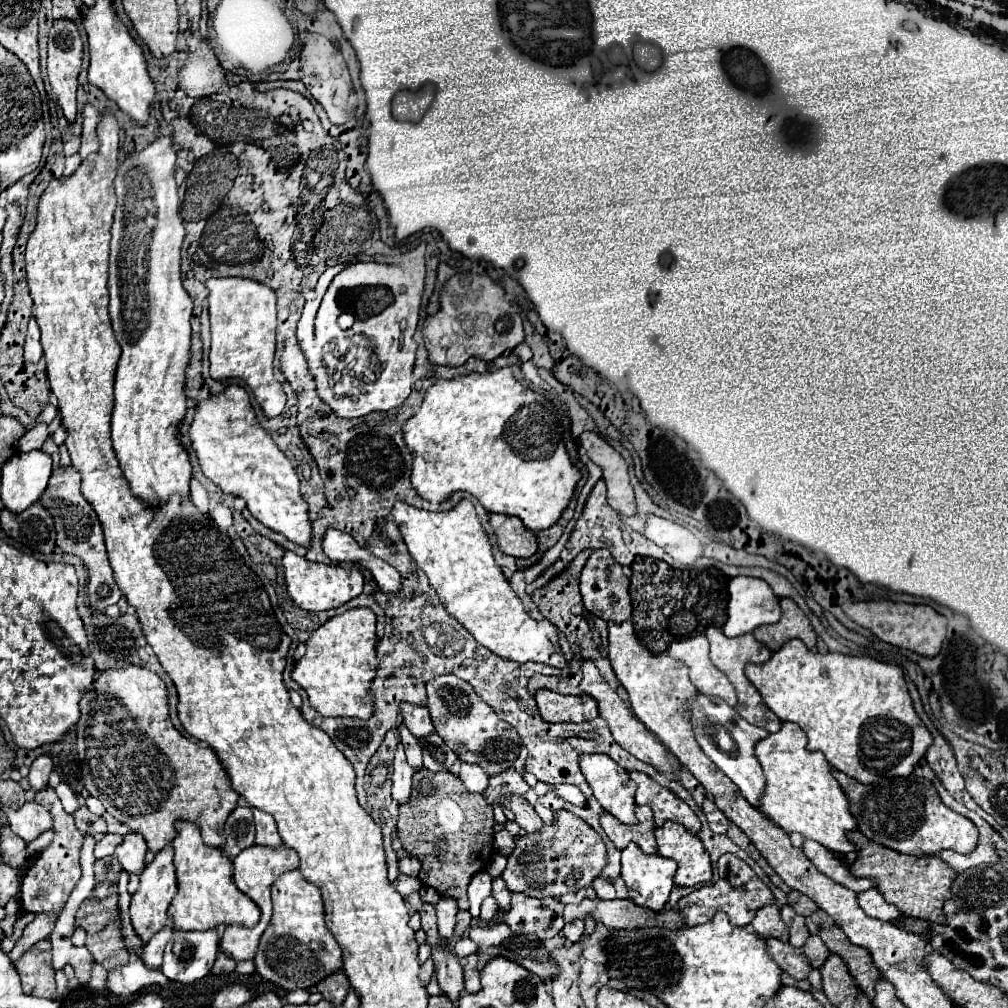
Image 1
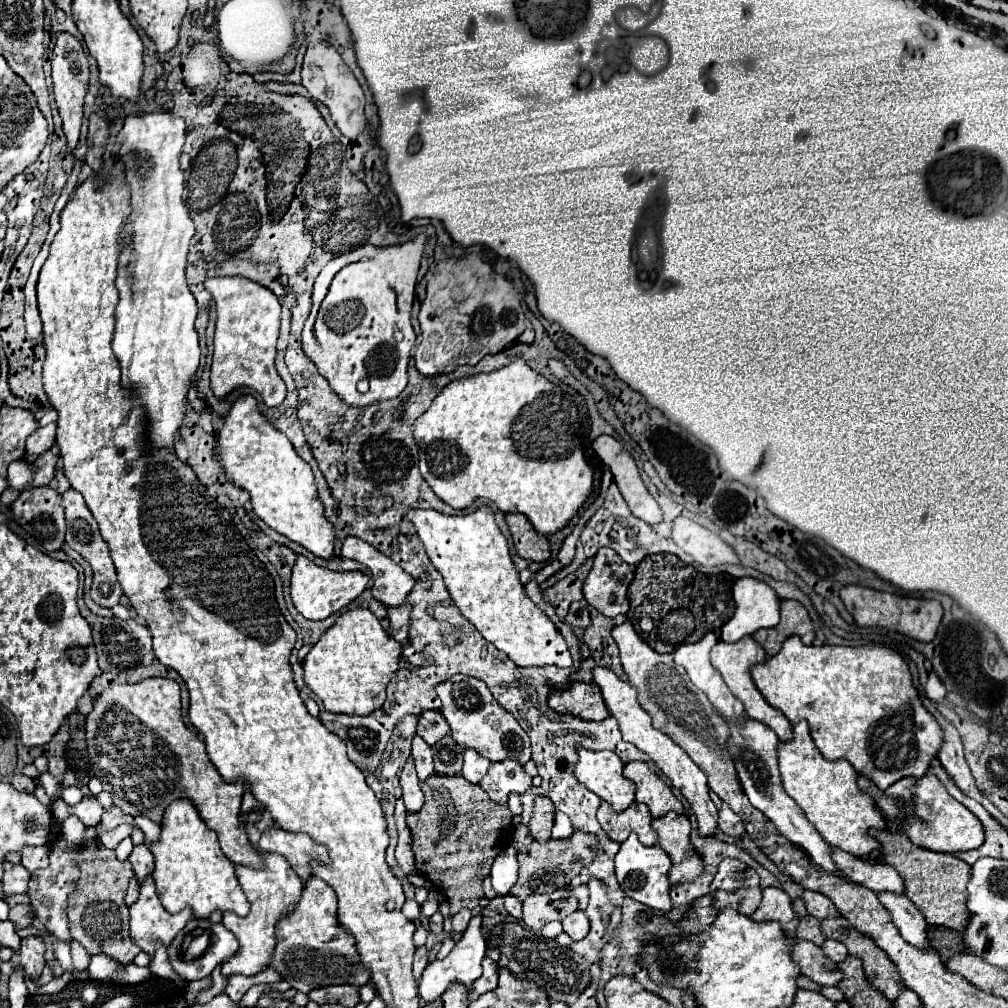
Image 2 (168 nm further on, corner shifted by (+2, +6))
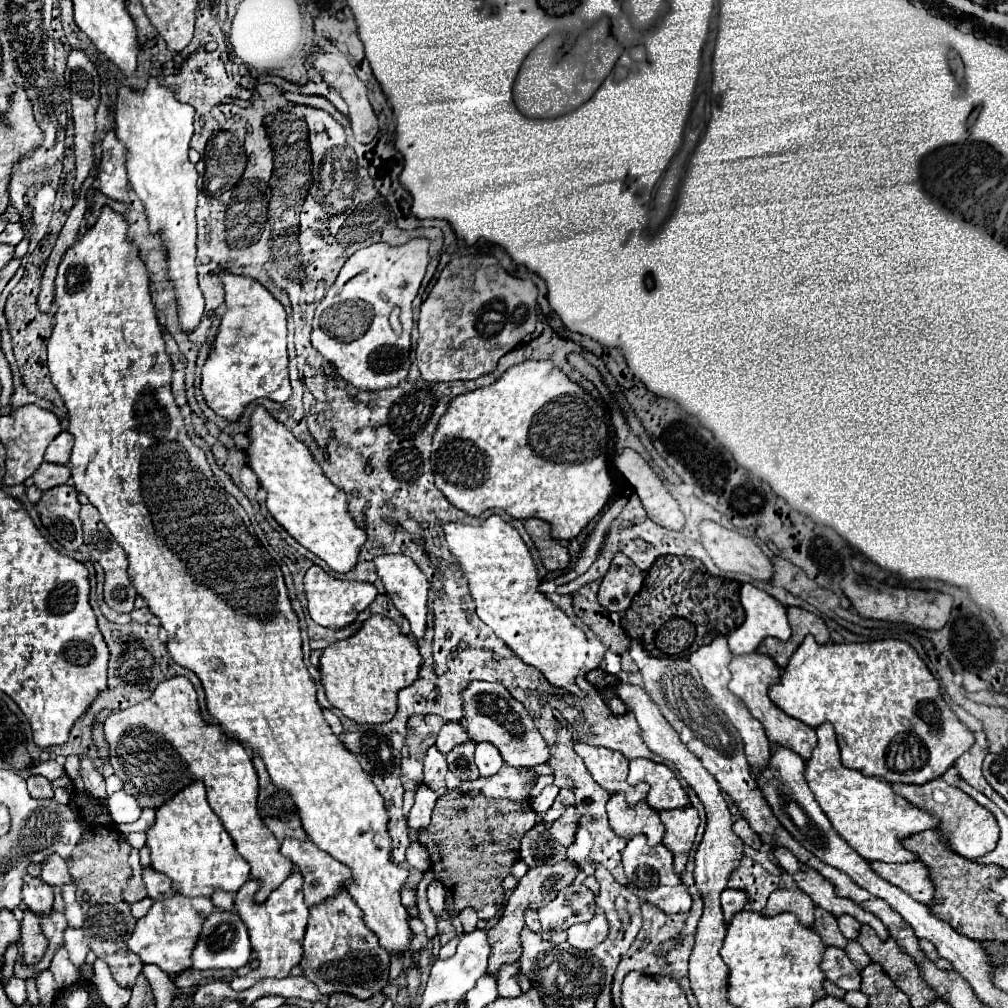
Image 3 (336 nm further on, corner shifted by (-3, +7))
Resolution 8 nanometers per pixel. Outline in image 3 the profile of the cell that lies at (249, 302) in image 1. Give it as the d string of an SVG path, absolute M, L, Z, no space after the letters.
M230 272L220 274L226 290L226 314L220 320L218 334L212 342L206 364L202 366L202 394L208 406L228 422L236 422L244 408L258 400L268 398L274 402L286 402L292 388L288 380L288 356L286 356L286 310L284 306L256 280L236 276Z

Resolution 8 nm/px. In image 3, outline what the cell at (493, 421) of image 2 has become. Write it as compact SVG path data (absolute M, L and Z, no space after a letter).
M528 360L518 366L512 366L510 370L504 372L504 376L486 388L478 388L474 392L460 394L458 398L452 400L448 412L442 416L438 430L434 434L434 446L432 446L432 470L436 472L436 486L444 492L444 496L462 512L470 516L480 516L482 512L490 508L500 508L512 518L540 518L552 524L552 536L554 540L572 540L576 538L586 524L606 506L614 492L614 484L610 480L608 472L608 460L610 460L610 426L608 426L608 414L606 410L592 398L590 392L586 392L580 384L572 382L560 368L554 366L552 360L546 362L536 362Z

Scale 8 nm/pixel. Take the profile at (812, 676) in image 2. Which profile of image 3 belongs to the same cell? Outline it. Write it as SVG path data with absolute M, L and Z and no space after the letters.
M806 636L782 670L780 682L770 688L770 700L810 728L830 722L838 734L842 764L864 772L864 776L878 776L892 784L926 784L940 778L974 744L974 734L954 716L944 700L940 682L932 676L918 652L904 640L816 644L814 636Z

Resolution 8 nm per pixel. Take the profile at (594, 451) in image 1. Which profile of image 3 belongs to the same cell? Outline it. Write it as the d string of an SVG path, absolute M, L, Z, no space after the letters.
M626 448L614 456L614 464L624 474L624 478L634 486L652 522L668 530L684 528L686 520L678 502L672 498L672 494L664 488L662 480L654 474L650 464L638 452Z

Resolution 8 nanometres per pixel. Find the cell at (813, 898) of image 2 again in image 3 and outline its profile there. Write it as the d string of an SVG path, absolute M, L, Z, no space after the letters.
M838 916L838 926L842 930L842 934L848 938L848 940L856 940L858 938L858 932L860 932L860 922L854 920L852 916Z

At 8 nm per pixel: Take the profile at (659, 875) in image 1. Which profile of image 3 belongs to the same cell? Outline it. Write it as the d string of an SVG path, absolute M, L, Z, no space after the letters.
M634 836L628 846L622 852L624 872L628 878L628 888L640 898L646 900L658 908L662 908L666 914L678 914L688 912L692 906L692 896L686 888L686 884L680 880L680 876L672 870L672 852L664 846L648 846L646 836Z

